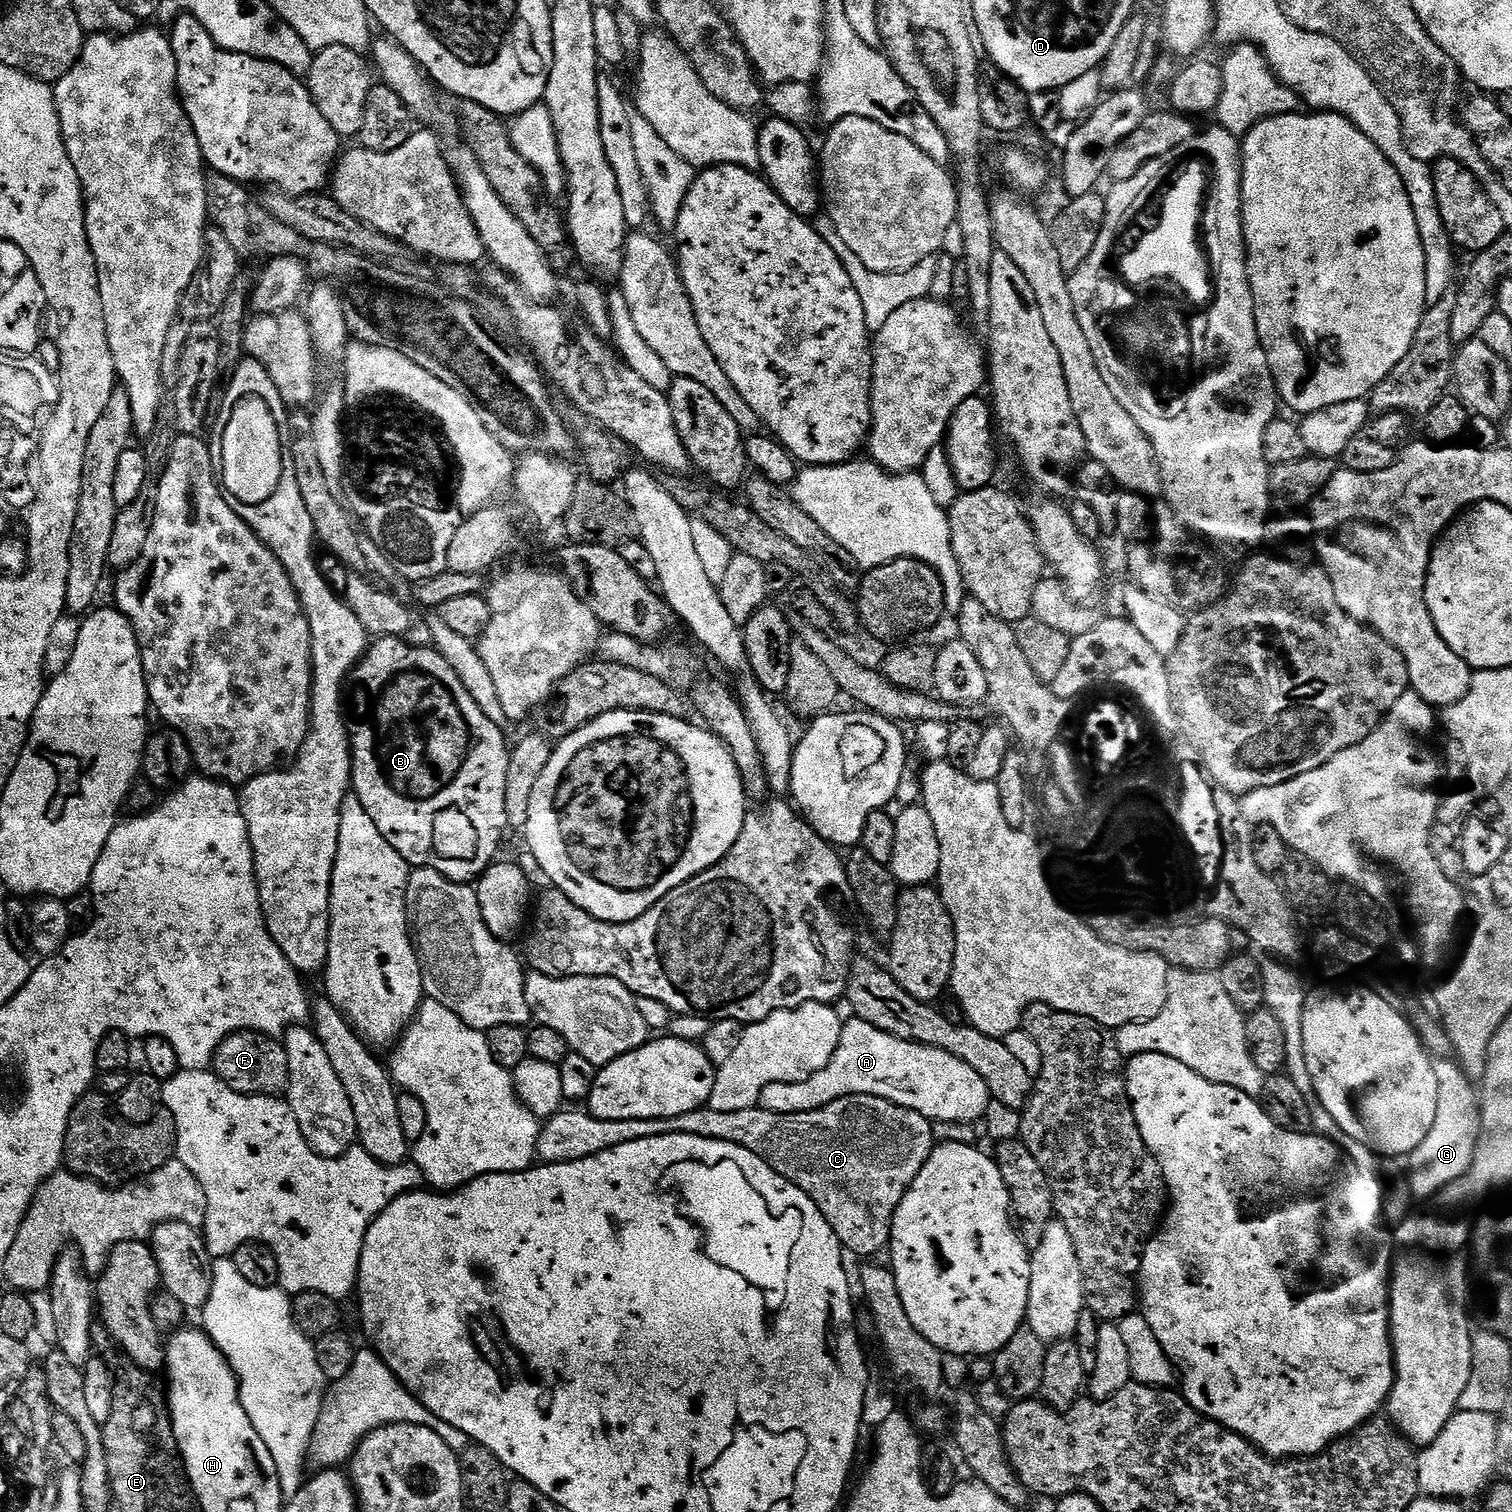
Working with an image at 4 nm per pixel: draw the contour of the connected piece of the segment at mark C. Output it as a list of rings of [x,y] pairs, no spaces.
[[[843,1096],[818,1110],[798,1114],[774,1114],[759,1106],[746,1110],[714,1110],[705,1106],[690,1114],[665,1120],[643,1120],[642,1118],[607,1120],[593,1116],[587,1110],[581,1110],[581,1112],[561,1110],[555,1116],[549,1116],[543,1121],[536,1155],[545,1164],[578,1162],[582,1158],[602,1154],[614,1146],[622,1146],[626,1142],[665,1136],[675,1132],[730,1142],[734,1146],[742,1146],[758,1154],[758,1158],[762,1158],[774,1171],[782,1174],[782,1178],[786,1178],[794,1186],[803,1190],[818,1206],[826,1222],[830,1222],[834,1234],[851,1255],[853,1252],[856,1256],[866,1256],[862,1258],[872,1258],[875,1257],[872,1256],[875,1252],[880,1252],[883,1248],[885,1251],[889,1247],[894,1214],[906,1190],[914,1182],[914,1178],[920,1173],[922,1166],[932,1153],[934,1147],[932,1128],[934,1129],[933,1121],[926,1119],[922,1113],[910,1110],[906,1106],[898,1106],[886,1098],[877,1096]]]

